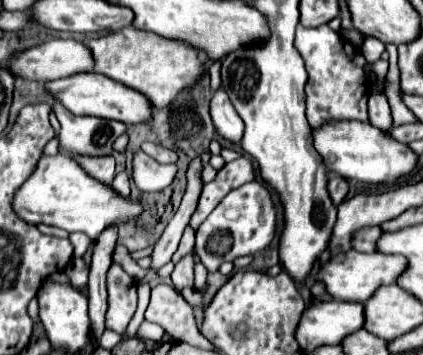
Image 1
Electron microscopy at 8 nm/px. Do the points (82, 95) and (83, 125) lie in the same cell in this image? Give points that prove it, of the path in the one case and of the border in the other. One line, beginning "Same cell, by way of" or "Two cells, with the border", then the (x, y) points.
Two cells, with the border (53, 99), (57, 99), (59, 103), (63, 104), (63, 107), (66, 107), (76, 116), (93, 116), (117, 120), (126, 124), (127, 127)

